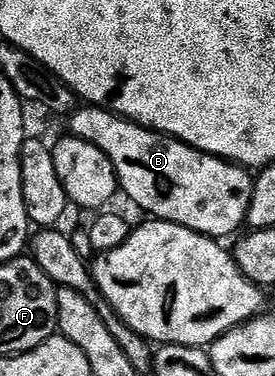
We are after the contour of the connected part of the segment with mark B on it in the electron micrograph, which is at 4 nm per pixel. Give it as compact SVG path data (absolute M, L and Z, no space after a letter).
M78 107L68 117L67 123L68 135L77 136L99 146L99 150L103 150L103 154L111 158L111 166L115 166L120 191L126 192L143 211L150 212L147 213L150 217L177 223L214 238L225 238L221 236L229 236L237 227L245 224L245 215L251 206L254 177L240 164L231 164L228 160L220 160L217 156L200 152L198 148L193 148L182 140L166 136L163 132L155 132L142 124L134 124L115 112L108 112L106 108Z

